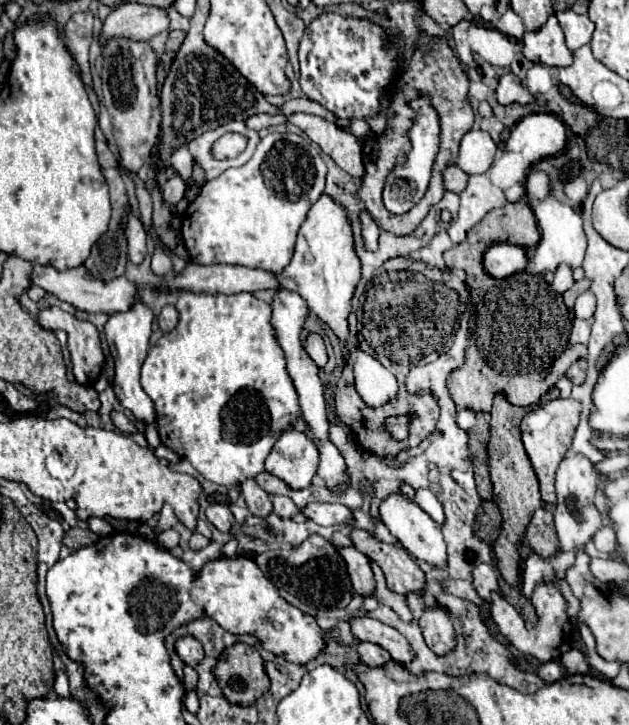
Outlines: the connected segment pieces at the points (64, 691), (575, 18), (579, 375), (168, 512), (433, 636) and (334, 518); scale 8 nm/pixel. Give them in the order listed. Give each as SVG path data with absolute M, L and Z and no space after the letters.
M64 669L56 671L56 683L54 683L54 689L60 697L70 697L70 691L68 691L68 675Z
M566 9L566 11L556 13L556 17L566 35L568 49L576 51L580 45L590 43L592 33L594 33L594 23L588 19L588 15L578 15L572 9Z
M578 359L578 361L566 371L566 377L568 377L574 385L584 383L584 379L586 379L586 361L584 361L584 359Z
M165 503L162 505L162 509L160 511L160 521L158 521L158 527L156 527L154 531L156 531L156 533L162 533L162 531L166 531L166 529L172 529L176 523L178 523L178 521L176 521L176 515L172 513L172 507Z
M436 605L426 607L426 611L420 619L420 629L422 629L422 635L426 639L426 645L436 655L448 655L454 651L456 633L454 633L452 621L444 609L440 609Z
M320 503L320 505L308 505L302 511L308 519L316 521L318 525L342 525L352 519L352 511L340 503Z

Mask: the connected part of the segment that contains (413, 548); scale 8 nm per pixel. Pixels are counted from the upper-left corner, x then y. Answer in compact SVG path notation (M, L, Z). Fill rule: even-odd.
M390 495L380 505L380 517L384 525L390 529L390 533L400 541L400 545L416 559L426 561L436 567L446 567L446 543L440 531L440 525L436 525L428 513L424 513L412 499L406 495Z

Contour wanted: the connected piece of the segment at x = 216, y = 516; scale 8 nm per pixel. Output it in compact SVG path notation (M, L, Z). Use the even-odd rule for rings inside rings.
M212 503L208 509L206 509L206 517L208 521L218 527L220 531L228 531L232 529L234 525L234 515L230 513L228 505L220 505L220 503Z

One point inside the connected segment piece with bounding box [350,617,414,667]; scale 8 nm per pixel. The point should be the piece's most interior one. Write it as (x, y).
(366, 629)

